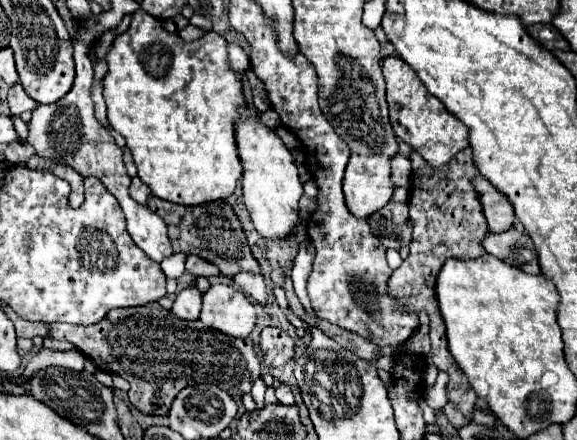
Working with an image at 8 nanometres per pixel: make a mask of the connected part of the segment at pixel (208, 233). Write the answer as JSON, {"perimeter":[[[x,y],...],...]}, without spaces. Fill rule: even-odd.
{"perimeter":[[[148,196],[148,208],[156,212],[168,226],[168,236],[172,242],[174,252],[184,252],[184,254],[196,254],[204,260],[214,262],[222,274],[230,276],[236,272],[260,272],[258,262],[254,260],[248,244],[246,244],[246,234],[228,206],[228,202],[210,202],[202,206],[180,206],[180,204],[170,204],[166,200],[160,200],[156,196]]]}

